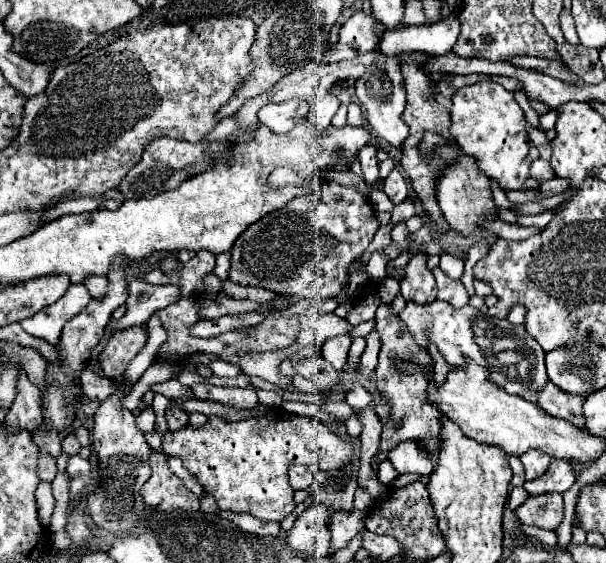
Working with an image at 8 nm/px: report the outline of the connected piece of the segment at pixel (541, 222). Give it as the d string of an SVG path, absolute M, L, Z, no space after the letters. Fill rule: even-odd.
M547 210L538 215L519 215L517 224L526 227L544 229L554 217L554 210Z

